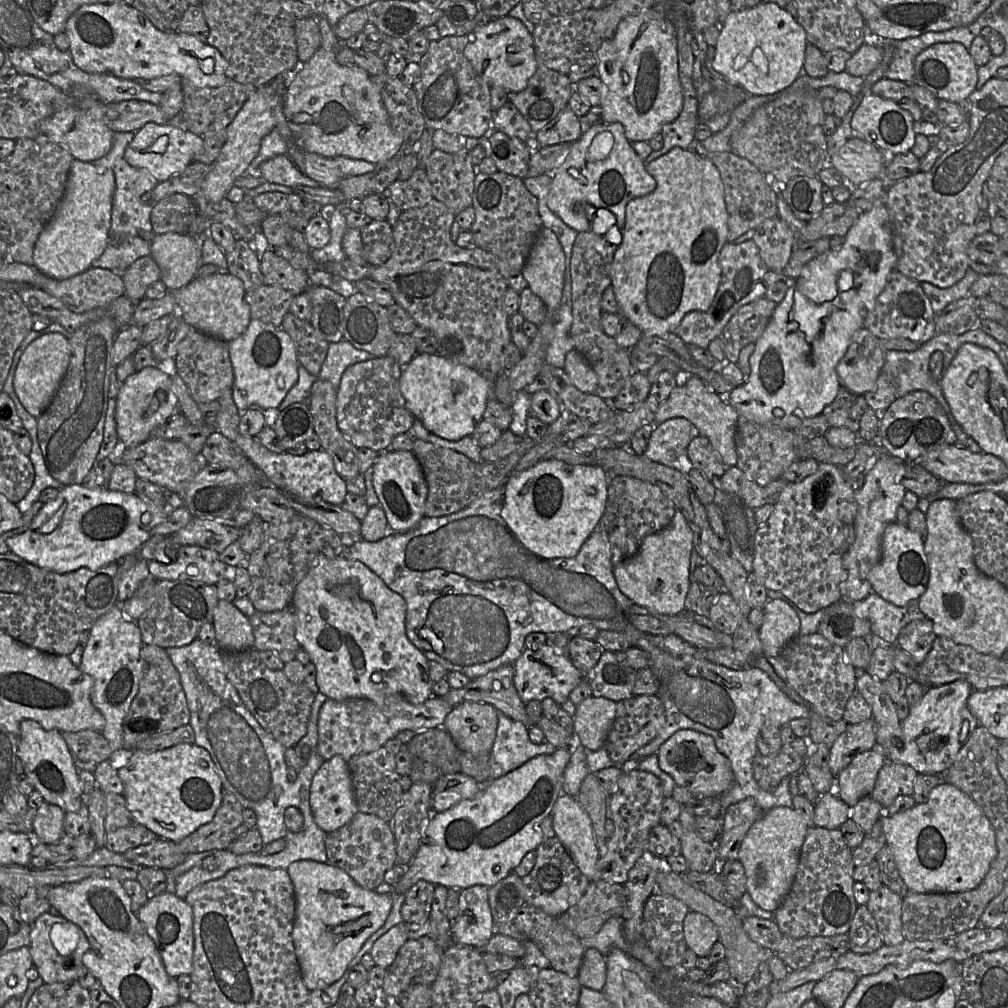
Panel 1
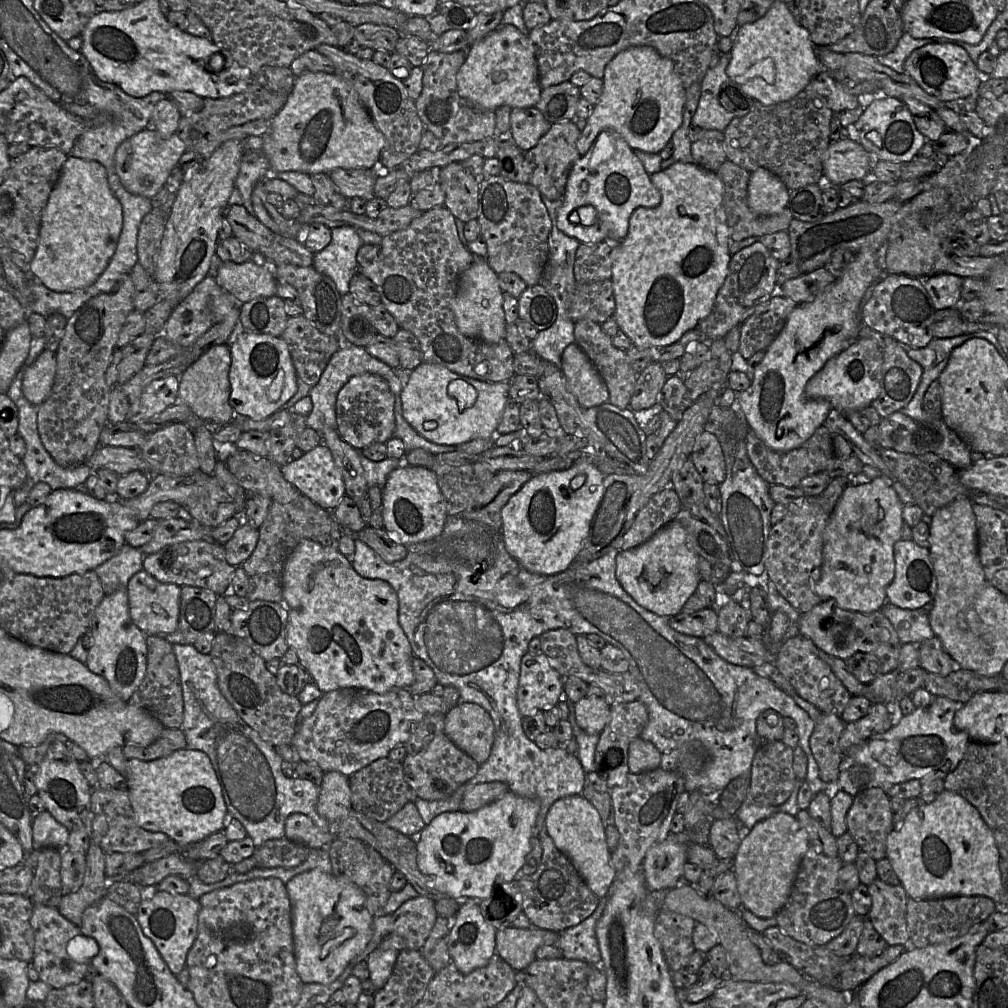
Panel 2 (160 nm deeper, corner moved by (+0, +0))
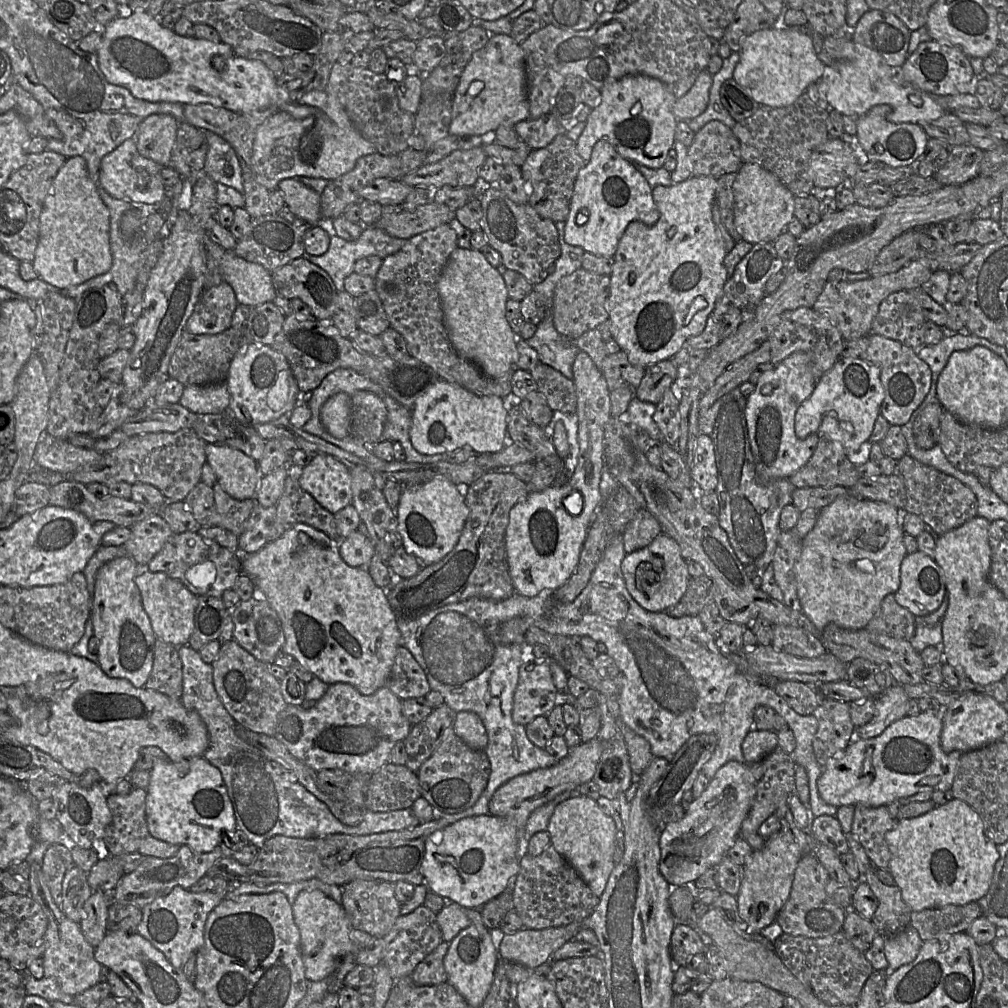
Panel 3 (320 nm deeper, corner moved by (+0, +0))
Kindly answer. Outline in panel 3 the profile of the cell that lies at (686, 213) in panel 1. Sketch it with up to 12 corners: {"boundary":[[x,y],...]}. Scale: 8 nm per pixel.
{"boundary":[[717,179],[655,186],[607,311],[633,365],[704,330],[728,279]]}

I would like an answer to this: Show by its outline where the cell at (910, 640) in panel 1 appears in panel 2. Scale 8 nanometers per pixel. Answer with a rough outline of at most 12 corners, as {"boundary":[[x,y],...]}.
{"boundary":[[939,637],[919,645],[920,667],[946,677],[959,669]]}

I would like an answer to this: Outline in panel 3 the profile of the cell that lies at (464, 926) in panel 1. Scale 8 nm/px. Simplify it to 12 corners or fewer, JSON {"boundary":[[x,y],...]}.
{"boundary":[[471,924],[449,942],[449,982],[474,1007],[488,995],[498,943]]}

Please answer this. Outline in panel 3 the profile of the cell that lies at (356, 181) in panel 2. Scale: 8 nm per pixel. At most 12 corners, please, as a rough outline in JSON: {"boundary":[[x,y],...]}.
{"boundary":[[378,178],[359,191],[361,200],[401,205],[412,186]]}

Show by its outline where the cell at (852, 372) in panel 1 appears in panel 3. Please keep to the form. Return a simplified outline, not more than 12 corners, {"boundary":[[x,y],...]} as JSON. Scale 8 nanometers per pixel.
{"boundary":[[840,357],[795,414],[795,434],[856,453],[884,390],[880,369]]}

